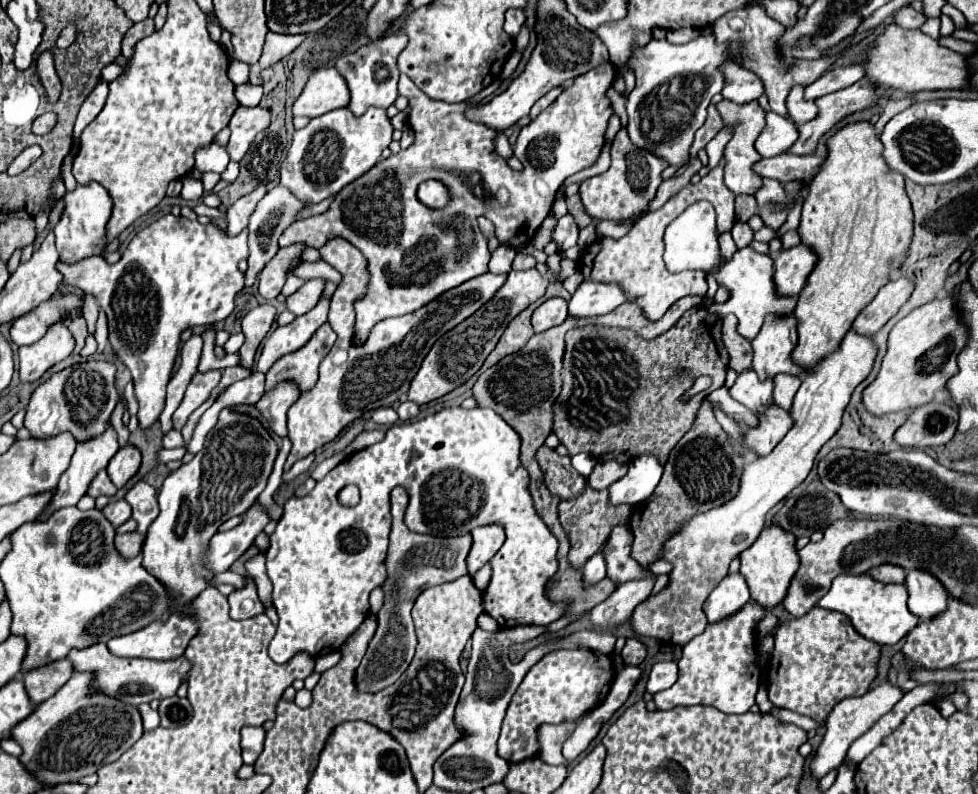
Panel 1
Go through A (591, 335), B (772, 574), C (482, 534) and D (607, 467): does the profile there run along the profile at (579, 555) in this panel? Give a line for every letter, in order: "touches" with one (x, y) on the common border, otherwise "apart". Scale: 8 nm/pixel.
A: touches (575, 495)
B: apart
C: apart
D: touches (596, 488)

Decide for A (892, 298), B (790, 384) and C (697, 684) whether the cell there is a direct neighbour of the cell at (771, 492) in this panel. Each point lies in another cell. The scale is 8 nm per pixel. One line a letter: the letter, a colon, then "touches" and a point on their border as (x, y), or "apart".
A: touches (861, 332)
B: touches (796, 393)
C: touches (696, 635)

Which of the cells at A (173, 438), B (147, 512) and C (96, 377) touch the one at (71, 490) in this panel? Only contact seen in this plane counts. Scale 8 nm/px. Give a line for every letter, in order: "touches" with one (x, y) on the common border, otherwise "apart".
A: apart
B: apart
C: touches (93, 438)

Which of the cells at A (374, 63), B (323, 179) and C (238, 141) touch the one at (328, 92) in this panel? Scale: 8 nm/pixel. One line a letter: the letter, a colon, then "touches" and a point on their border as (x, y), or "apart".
A: touches (346, 83)
B: touches (328, 112)
C: apart

